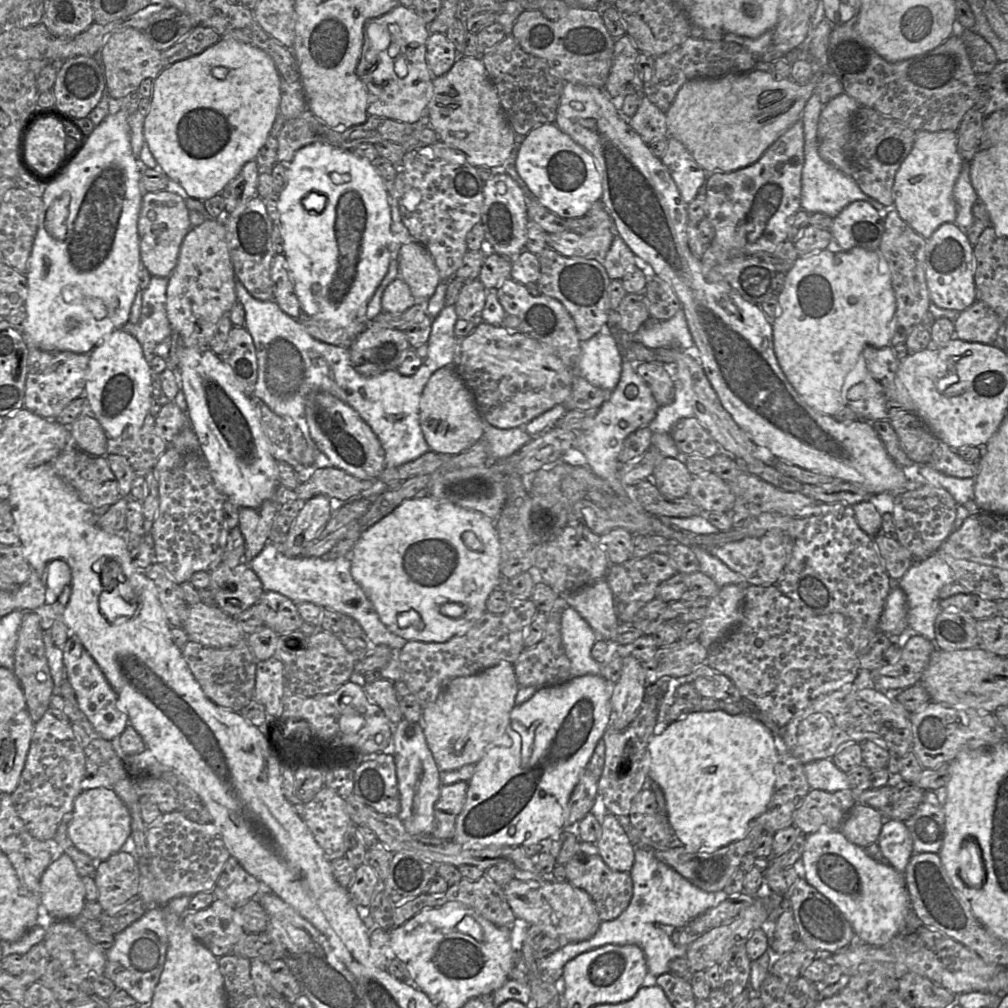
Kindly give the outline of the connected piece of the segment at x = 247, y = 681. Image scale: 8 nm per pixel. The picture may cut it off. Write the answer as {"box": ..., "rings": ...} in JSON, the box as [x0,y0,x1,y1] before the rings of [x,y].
{"box":[181,640,258,712],"rings":[[[189,640],[181,654],[205,696],[217,706],[240,712],[253,699],[258,661],[246,640],[228,648],[208,647]]]}

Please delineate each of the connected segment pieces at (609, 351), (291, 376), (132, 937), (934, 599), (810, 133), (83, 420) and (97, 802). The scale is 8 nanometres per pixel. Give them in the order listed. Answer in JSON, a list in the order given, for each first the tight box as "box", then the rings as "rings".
[{"box":[578,332,622,392],"rings":[[[607,332],[581,342],[578,374],[590,384],[612,392],[619,384],[622,365],[616,340]]]},{"box":[236,278,457,468],"rings":[[[236,278],[237,301],[245,311],[245,329],[251,335],[258,361],[257,383],[253,392],[278,415],[289,417],[297,424],[305,425],[305,403],[307,396],[316,391],[326,391],[344,401],[367,422],[377,435],[385,451],[385,467],[394,468],[412,461],[430,450],[423,435],[419,421],[420,397],[430,376],[444,366],[451,366],[454,361],[455,334],[457,322],[455,305],[445,306],[433,319],[430,337],[427,341],[428,354],[422,365],[412,376],[405,376],[396,369],[385,371],[375,376],[358,373],[351,364],[349,348],[336,346],[315,339],[304,330],[299,321],[286,314],[275,300],[255,299]]]},{"box":[104,896,192,1004],"rings":[[[192,896],[172,899],[165,907],[147,909],[145,914],[122,932],[114,935],[114,943],[106,951],[104,975],[117,988],[126,991],[138,1004],[151,1002],[155,988],[164,968],[168,948],[168,934],[164,921],[164,910],[183,916]]]},{"box":[895,553,955,641],"rings":[[[937,553],[920,563],[913,563],[905,575],[895,582],[906,597],[908,633],[921,635],[927,640],[934,641],[935,620],[941,611],[939,593],[943,586],[953,582],[955,582],[953,571]]]},{"box":[801,92,887,220],"rings":[[[816,92],[807,101],[801,120],[804,131],[804,165],[801,176],[801,209],[809,214],[824,213],[831,218],[835,218],[847,205],[857,200],[863,200],[872,205],[884,220],[887,214],[887,207],[866,195],[861,191],[852,177],[831,164],[825,162],[818,152],[817,127],[823,104]]]},{"box":[69,398,107,457],"rings":[[[85,398],[84,412],[69,426],[70,440],[80,450],[91,456],[105,457],[107,437],[99,422],[95,419]]]},{"box":[68,787,130,862],"rings":[[[104,787],[83,790],[74,801],[68,824],[68,838],[76,849],[96,862],[104,861],[129,845],[130,814],[113,790]]]}]

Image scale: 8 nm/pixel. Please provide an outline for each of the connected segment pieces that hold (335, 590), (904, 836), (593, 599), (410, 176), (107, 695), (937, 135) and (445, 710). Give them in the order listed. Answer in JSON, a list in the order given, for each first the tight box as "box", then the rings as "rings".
[{"box":[249,542,406,652],"rings":[[[268,542],[262,551],[249,563],[250,568],[260,579],[265,591],[277,592],[296,605],[311,602],[322,608],[329,608],[339,614],[349,615],[359,622],[370,645],[386,645],[398,652],[406,640],[392,633],[380,620],[372,602],[351,576],[350,556],[334,559],[324,557],[286,557],[279,546]]]},{"box":[877,819,913,875],"rings":[[[885,819],[877,844],[886,862],[904,875],[913,855],[912,836],[904,822]]]},{"box":[566,578,620,642],"rings":[[[606,578],[566,596],[568,607],[574,608],[587,621],[598,639],[611,642],[620,623],[613,593]]]},{"box":[399,140,484,281],"rings":[[[439,140],[436,143],[407,151],[401,168],[404,172],[404,192],[399,201],[401,219],[411,236],[423,245],[433,257],[441,281],[450,281],[462,264],[467,248],[467,234],[481,222],[484,203],[484,184],[477,167],[471,165],[465,154]]]},{"box":[63,635,129,741],"rings":[[[70,635],[63,647],[63,663],[79,709],[99,735],[108,741],[116,741],[129,724],[128,716],[120,709],[117,695],[102,670],[75,635]]]},{"box":[892,131,964,240],"rings":[[[915,131],[911,151],[896,171],[892,187],[893,207],[916,233],[926,240],[943,223],[955,223],[953,187],[964,159],[957,149],[955,131]]]},{"box":[417,661,518,771],"rings":[[[507,661],[473,675],[455,677],[445,685],[436,701],[423,709],[421,719],[417,722],[424,731],[427,745],[440,771],[453,771],[468,764],[475,765],[493,743],[505,734],[518,689],[513,664]]]}]

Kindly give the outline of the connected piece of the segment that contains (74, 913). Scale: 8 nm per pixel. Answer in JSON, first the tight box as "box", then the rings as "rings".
{"box":[40,853,85,920],"rings":[[[63,853],[42,875],[40,904],[45,915],[53,919],[72,920],[81,915],[85,889],[72,859]]]}

